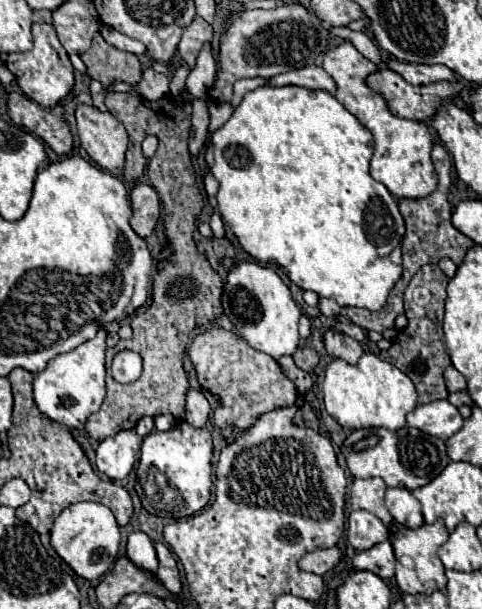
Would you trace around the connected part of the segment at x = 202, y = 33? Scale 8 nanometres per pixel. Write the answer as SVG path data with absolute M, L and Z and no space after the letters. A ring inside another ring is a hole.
M195 17L195 21L185 29L185 33L179 41L179 47L177 47L181 59L189 65L189 69L195 67L197 55L207 41L213 41L213 27L207 21L203 21L201 17Z

